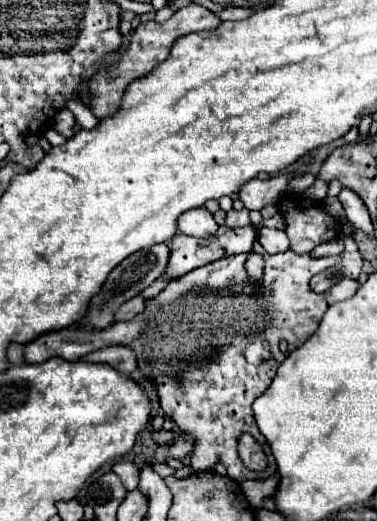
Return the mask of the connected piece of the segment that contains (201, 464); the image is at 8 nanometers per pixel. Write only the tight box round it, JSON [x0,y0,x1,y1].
[23,241,359,483]

